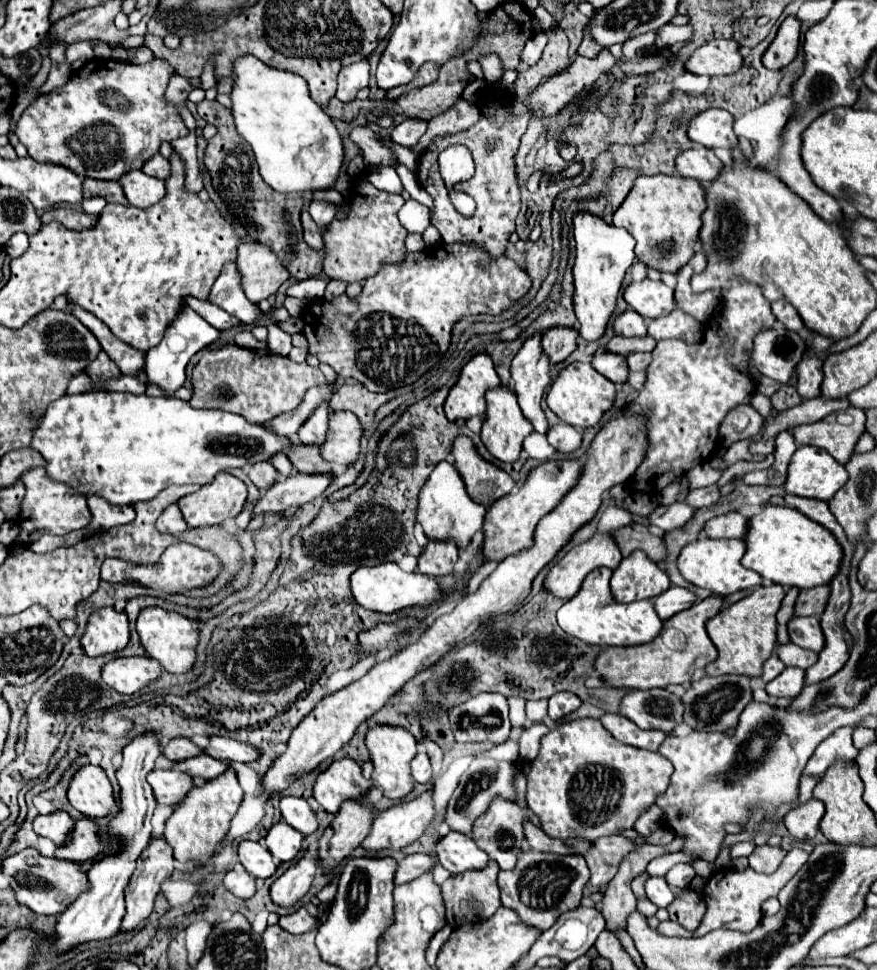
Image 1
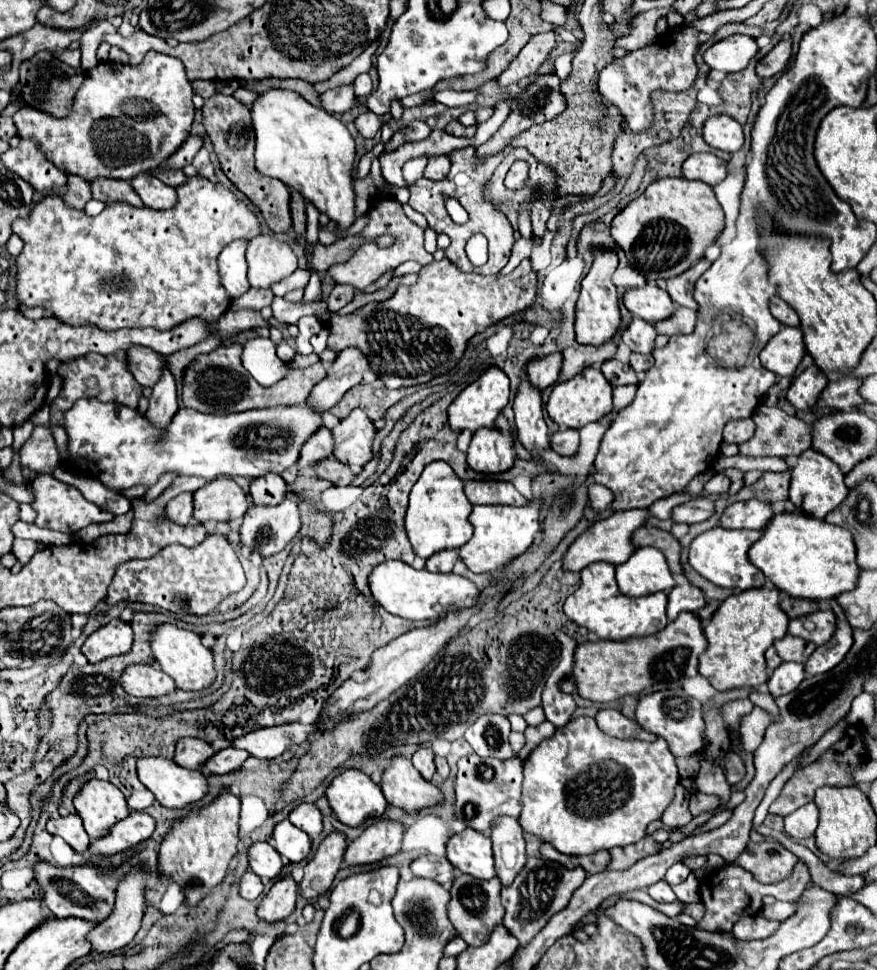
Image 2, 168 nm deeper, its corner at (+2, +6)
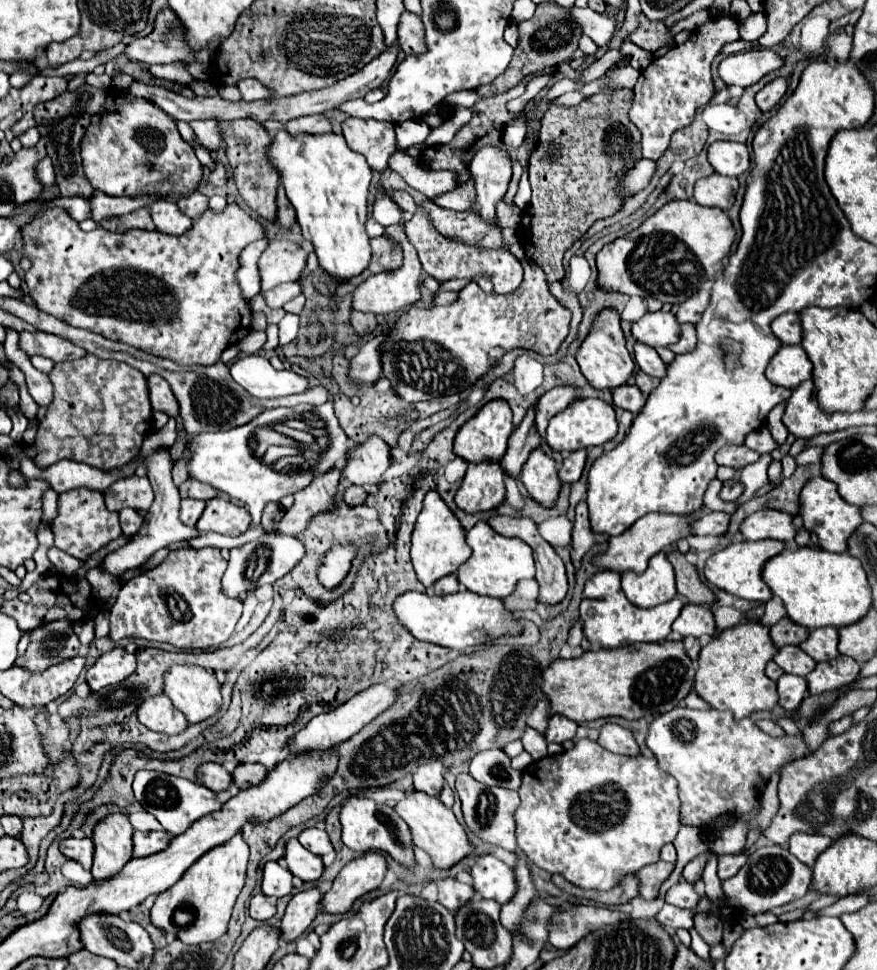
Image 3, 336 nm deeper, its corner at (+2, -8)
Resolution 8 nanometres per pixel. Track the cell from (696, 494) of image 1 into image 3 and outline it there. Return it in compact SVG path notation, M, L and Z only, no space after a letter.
M731 479L731 481L725 481L725 483L723 483L723 489L721 489L719 497L721 497L723 501L735 501L741 493L743 493L743 485L741 485L741 481Z

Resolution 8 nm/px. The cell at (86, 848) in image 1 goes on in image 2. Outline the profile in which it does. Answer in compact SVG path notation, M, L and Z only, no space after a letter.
M131 813L127 819L119 821L111 833L103 839L91 841L89 853L115 855L123 853L143 841L147 841L155 831L155 819L147 813Z

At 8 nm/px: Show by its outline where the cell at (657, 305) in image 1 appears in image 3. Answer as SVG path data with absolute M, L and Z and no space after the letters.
M671 311L645 313L631 325L633 337L649 347L667 347L679 339L679 323Z

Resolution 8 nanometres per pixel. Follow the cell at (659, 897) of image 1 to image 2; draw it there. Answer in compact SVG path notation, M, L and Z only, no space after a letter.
M659 881L659 883L651 885L651 887L649 887L649 895L651 895L655 901L659 901L659 903L671 903L671 901L677 899L675 893L673 893L673 889L671 889L671 885L669 885L667 881Z

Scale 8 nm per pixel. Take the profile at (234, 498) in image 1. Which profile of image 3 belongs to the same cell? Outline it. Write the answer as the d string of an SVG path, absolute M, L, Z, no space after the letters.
M213 497L207 501L203 515L197 521L197 529L201 533L213 531L229 537L237 537L247 531L251 523L251 515L245 507L239 507L223 497Z

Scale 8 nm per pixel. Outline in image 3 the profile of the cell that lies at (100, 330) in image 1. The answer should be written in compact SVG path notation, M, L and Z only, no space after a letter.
M149 375L147 383L149 383L151 407L155 411L165 411L165 413L177 417L179 415L179 405L177 405L177 399L175 399L169 383L161 375Z

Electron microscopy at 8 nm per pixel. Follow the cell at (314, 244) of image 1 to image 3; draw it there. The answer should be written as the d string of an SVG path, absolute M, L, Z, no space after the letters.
M277 191L277 221L285 227L291 229L297 223L297 215L293 211L293 205L289 203L289 199L285 197L285 191Z

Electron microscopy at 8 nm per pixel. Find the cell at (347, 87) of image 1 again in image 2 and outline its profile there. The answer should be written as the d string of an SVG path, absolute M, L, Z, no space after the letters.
M343 85L343 87L337 87L337 89L329 89L329 91L319 95L319 101L321 101L321 109L325 109L327 113L345 113L355 103L353 85Z

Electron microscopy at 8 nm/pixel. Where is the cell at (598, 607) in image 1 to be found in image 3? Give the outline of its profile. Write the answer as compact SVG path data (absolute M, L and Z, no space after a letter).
M599 571L585 583L585 599L581 603L581 619L583 633L591 643L599 643L605 649L625 647L637 641L665 641L671 633L671 623L677 619L681 607L687 603L685 599L671 599L669 603L657 605L653 609L639 609L631 605L619 585L619 575L613 571Z

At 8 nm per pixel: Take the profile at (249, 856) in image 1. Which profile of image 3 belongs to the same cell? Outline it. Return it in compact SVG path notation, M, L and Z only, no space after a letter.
M267 861L263 867L263 881L261 881L261 891L267 897L285 897L291 893L293 875L289 869L281 867L277 861Z

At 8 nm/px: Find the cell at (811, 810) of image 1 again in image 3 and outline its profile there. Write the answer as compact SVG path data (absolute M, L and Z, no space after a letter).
M797 831L789 839L789 853L795 855L805 865L813 867L817 855L823 851L823 847L829 847L831 839L825 835L809 835L803 831Z

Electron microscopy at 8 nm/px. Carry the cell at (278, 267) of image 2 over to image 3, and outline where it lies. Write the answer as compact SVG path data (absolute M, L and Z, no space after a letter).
M308 240L301 243L291 241L271 241L263 255L259 257L259 275L261 275L261 293L289 281L297 281L309 251L313 245Z

